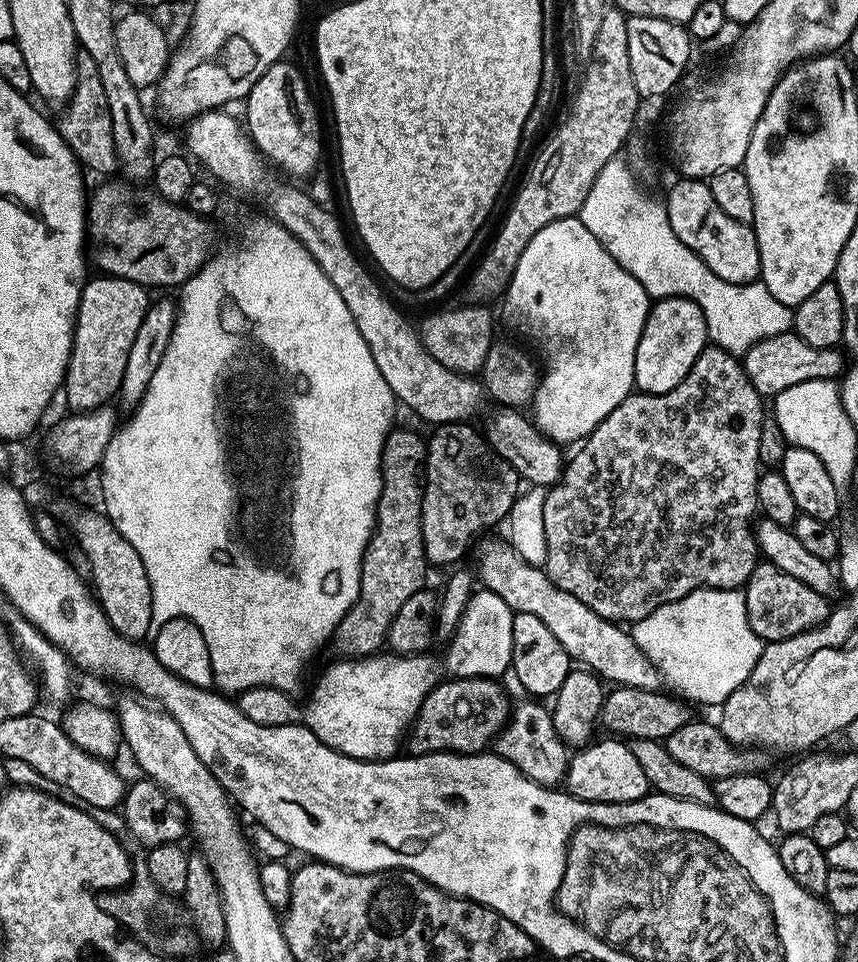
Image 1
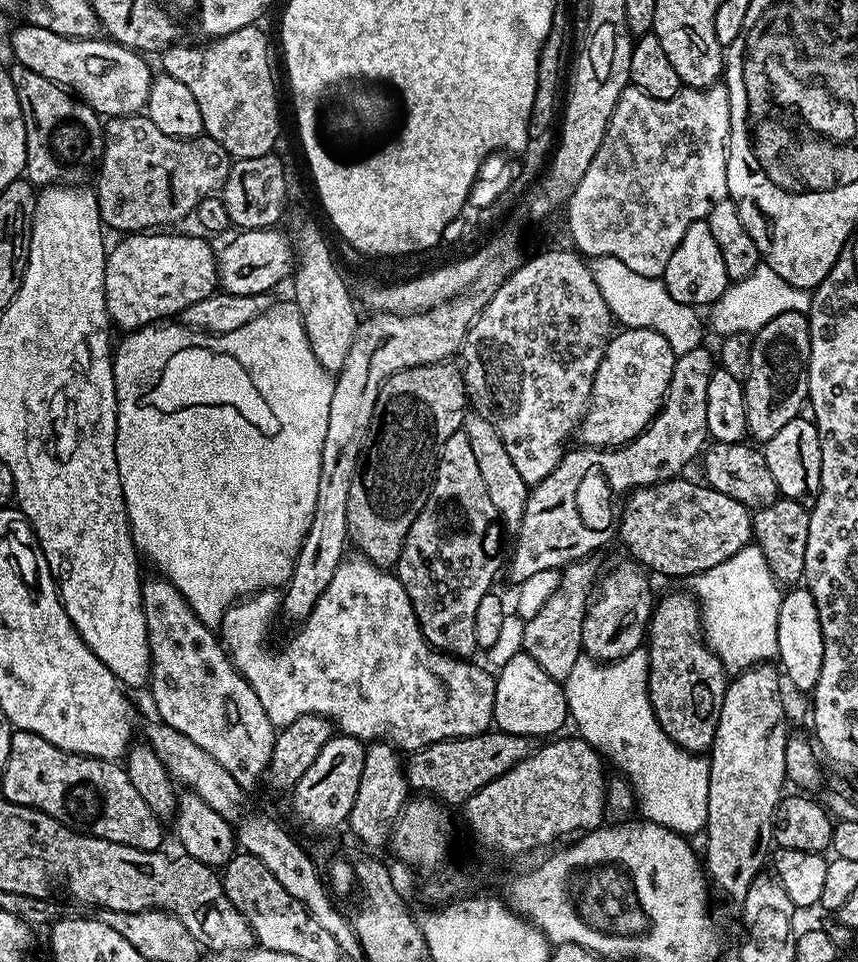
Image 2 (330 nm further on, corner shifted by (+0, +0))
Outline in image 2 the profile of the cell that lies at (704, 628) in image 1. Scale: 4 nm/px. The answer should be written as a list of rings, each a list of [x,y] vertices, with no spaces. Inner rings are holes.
[[[747,544],[733,558],[689,577],[686,584],[700,606],[705,643],[723,662],[727,673],[739,674],[777,657],[778,610],[781,609],[783,593],[770,574],[758,544]]]

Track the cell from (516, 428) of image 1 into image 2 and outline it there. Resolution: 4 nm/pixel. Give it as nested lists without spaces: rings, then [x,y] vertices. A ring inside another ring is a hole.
[[[677,478],[664,480],[660,484],[651,484],[645,488],[637,488],[627,497],[628,505],[624,513],[618,516],[618,540],[628,547],[627,555],[643,566],[649,573],[661,572],[664,576],[682,576],[689,578],[702,571],[733,558],[747,544],[753,543],[753,513],[742,502],[734,502],[726,494],[718,494],[718,490],[695,484],[692,480]]]

